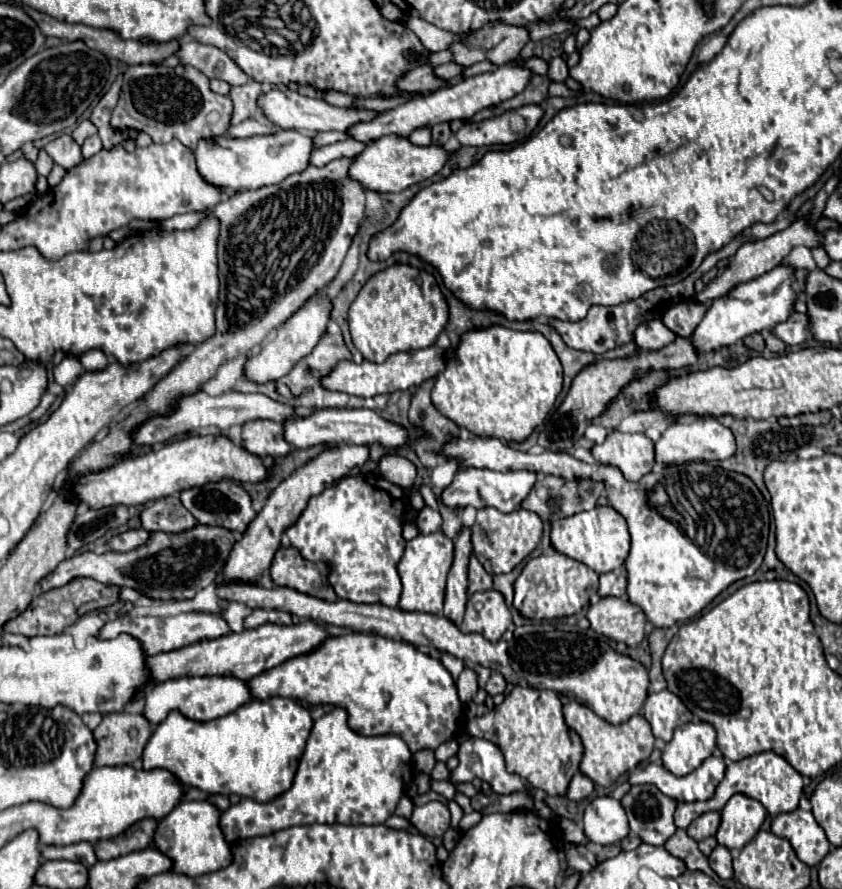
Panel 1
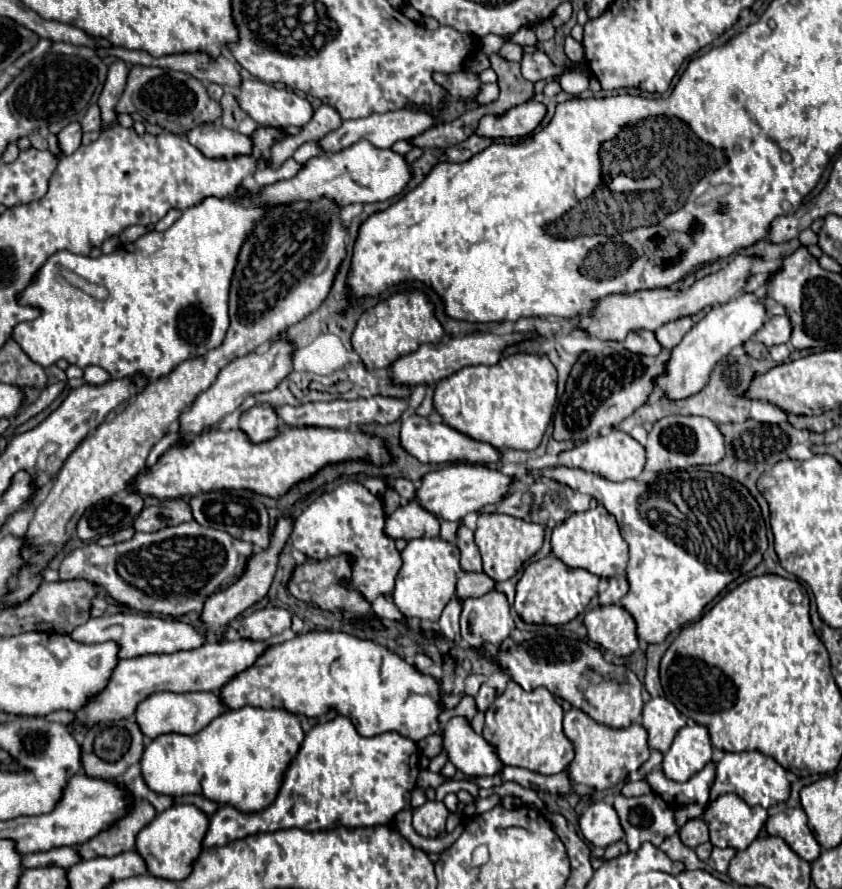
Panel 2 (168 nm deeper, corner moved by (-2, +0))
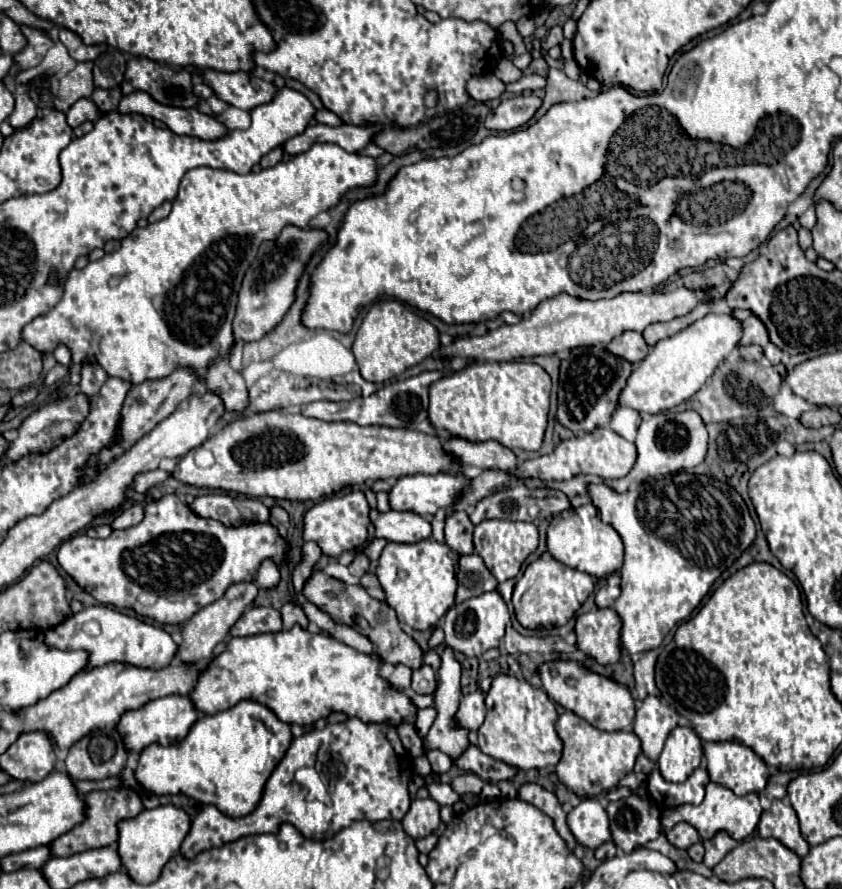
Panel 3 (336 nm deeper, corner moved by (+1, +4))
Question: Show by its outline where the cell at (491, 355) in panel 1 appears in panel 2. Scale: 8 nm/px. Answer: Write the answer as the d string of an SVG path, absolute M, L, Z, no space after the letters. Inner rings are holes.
M516 354L502 358L494 366L468 366L450 376L446 382L436 384L434 390L434 408L442 416L442 420L456 428L458 432L488 442L500 450L536 450L542 442L542 436L552 420L552 408L556 402L556 368L546 356L532 354Z

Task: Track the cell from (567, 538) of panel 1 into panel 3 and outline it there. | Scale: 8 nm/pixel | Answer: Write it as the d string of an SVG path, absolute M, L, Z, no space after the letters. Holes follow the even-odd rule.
M593 504L569 508L557 514L549 522L547 530L547 550L551 556L565 566L587 572L595 578L605 578L623 566L623 542L617 530L611 524L605 524L599 516L599 510Z

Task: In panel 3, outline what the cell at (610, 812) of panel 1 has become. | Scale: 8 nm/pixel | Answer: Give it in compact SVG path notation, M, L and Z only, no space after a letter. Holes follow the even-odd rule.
M583 798L581 804L567 814L567 824L577 842L587 848L595 850L611 840L609 816L597 798Z

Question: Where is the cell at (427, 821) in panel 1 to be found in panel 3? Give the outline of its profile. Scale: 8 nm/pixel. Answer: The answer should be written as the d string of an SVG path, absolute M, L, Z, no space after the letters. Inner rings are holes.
M433 798L413 800L407 816L403 818L403 828L411 838L423 838L433 834L441 824L439 804Z

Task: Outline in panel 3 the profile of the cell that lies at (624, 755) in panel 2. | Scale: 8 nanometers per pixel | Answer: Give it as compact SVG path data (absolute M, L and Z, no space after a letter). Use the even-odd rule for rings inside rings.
M563 712L557 720L557 734L559 738L563 740L563 756L557 764L557 778L569 788L573 790L577 796L581 798L595 798L611 788L617 786L617 782L633 770L633 764L635 764L635 758L641 754L641 740L637 738L635 732L631 730L617 730L617 732L603 732L603 730L597 730L595 726L591 726L587 720L579 718L577 714L573 712Z

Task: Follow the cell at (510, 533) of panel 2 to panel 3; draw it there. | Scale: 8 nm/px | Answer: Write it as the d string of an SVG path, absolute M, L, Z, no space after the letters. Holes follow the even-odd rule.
M483 520L475 526L473 534L475 552L483 558L487 570L499 580L505 582L509 578L515 578L525 558L537 550L539 534L537 526L533 522L511 522L511 520Z

